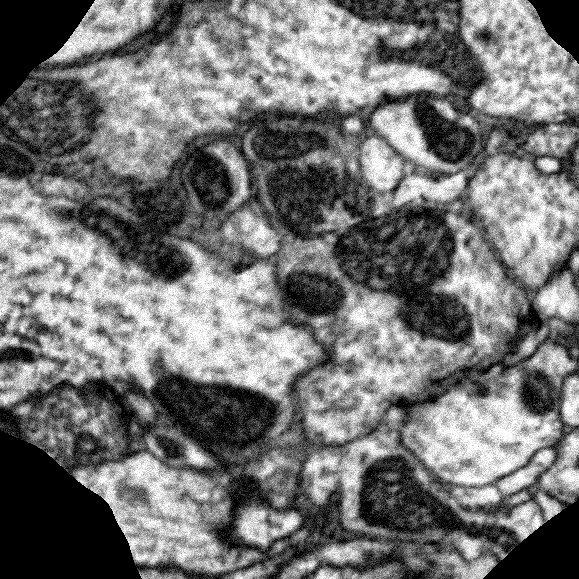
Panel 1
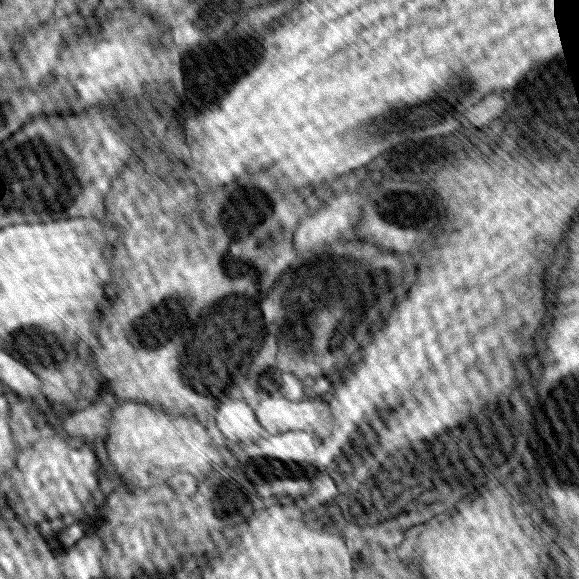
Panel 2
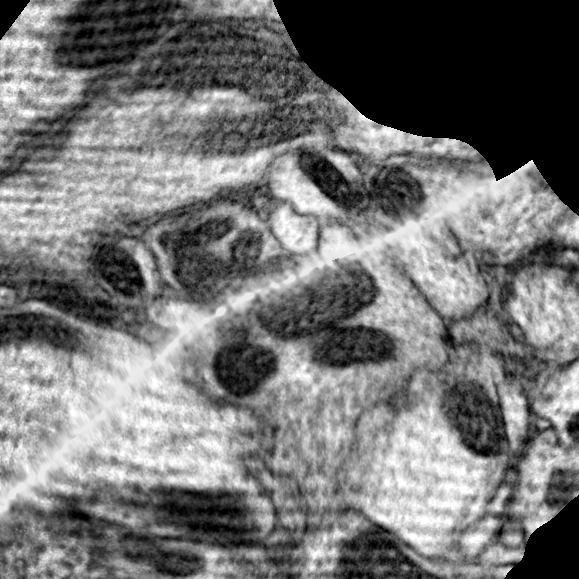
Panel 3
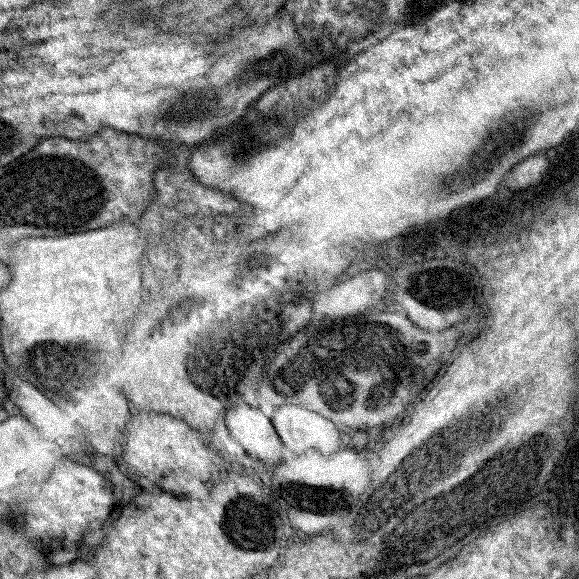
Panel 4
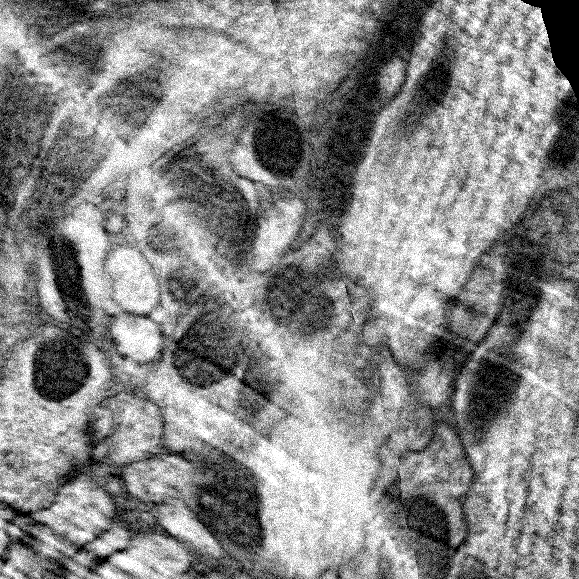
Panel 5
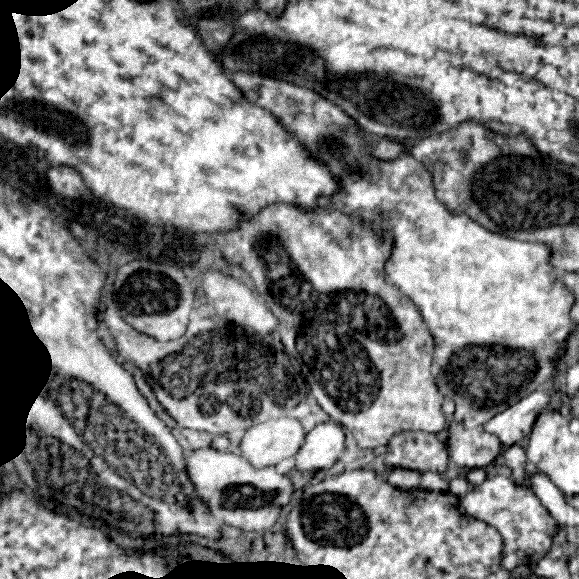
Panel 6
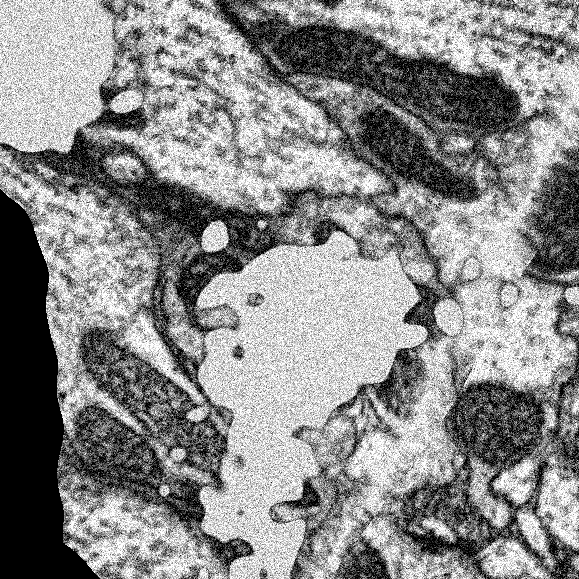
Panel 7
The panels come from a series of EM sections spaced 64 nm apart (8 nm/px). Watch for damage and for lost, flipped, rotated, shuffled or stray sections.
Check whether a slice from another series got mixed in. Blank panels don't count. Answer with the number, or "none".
none

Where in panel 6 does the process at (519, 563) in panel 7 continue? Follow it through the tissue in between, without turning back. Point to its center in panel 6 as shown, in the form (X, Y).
(527, 530)

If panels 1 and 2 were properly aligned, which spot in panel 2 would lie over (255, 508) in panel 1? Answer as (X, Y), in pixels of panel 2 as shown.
(124, 73)

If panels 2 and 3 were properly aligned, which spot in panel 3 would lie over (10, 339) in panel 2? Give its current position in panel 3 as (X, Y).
(494, 449)

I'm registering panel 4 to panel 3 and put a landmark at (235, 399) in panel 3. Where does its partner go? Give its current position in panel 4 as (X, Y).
(255, 247)

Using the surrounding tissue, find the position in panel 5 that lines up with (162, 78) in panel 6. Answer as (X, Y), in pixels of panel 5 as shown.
(488, 172)

